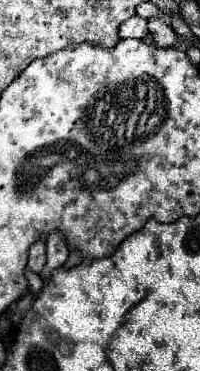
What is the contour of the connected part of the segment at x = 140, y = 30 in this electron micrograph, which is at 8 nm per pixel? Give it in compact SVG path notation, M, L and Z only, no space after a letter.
M132 16L120 26L120 38L144 38L148 36L148 20Z

